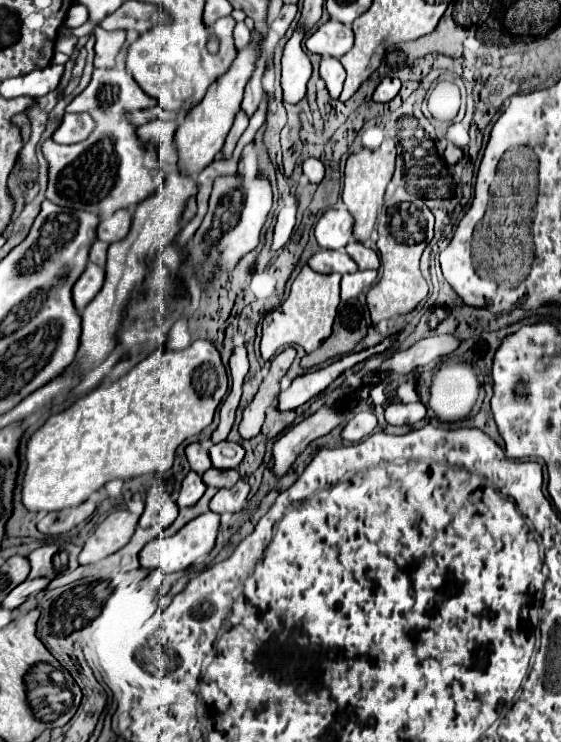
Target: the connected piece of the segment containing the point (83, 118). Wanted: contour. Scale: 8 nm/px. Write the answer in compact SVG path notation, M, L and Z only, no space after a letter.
M68 113L64 115L64 121L52 139L58 143L80 143L92 133L92 127L96 127L96 121L92 119L92 115Z

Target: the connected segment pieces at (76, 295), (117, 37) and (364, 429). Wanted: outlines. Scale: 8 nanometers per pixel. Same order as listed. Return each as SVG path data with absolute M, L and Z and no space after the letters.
M88 263L86 271L80 275L80 279L72 289L74 307L78 309L78 313L82 313L84 307L96 297L96 293L102 289L102 283L104 283L104 269L94 263Z
M96 27L94 37L96 37L94 67L102 67L102 69L114 67L116 55L120 53L124 39L126 39L126 31L104 31L104 29Z
M360 411L360 413L354 413L348 423L344 425L342 429L342 439L344 441L360 441L368 435L372 435L374 427L376 427L376 417L370 413L370 411Z

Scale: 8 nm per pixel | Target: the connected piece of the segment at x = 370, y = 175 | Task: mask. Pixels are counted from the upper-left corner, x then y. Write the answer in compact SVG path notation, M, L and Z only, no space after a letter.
M386 139L378 149L362 149L358 153L352 153L346 161L346 169L344 169L344 189L342 189L342 199L350 211L350 215L354 217L354 239L364 243L376 223L378 217L378 209L384 203L384 191L386 185L390 183L392 175L394 175L394 161L396 161L396 141L394 139Z

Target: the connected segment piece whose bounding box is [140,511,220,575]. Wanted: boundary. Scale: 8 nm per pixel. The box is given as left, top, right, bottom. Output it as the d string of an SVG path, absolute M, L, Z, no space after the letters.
M204 513L196 519L192 519L188 525L184 525L176 535L166 537L160 535L156 539L152 539L148 545L144 545L144 551L140 551L140 567L142 569L160 569L162 573L176 573L176 571L184 571L190 565L194 565L200 557L208 555L214 549L216 543L216 535L218 535L218 527L220 527L220 515L218 513Z

